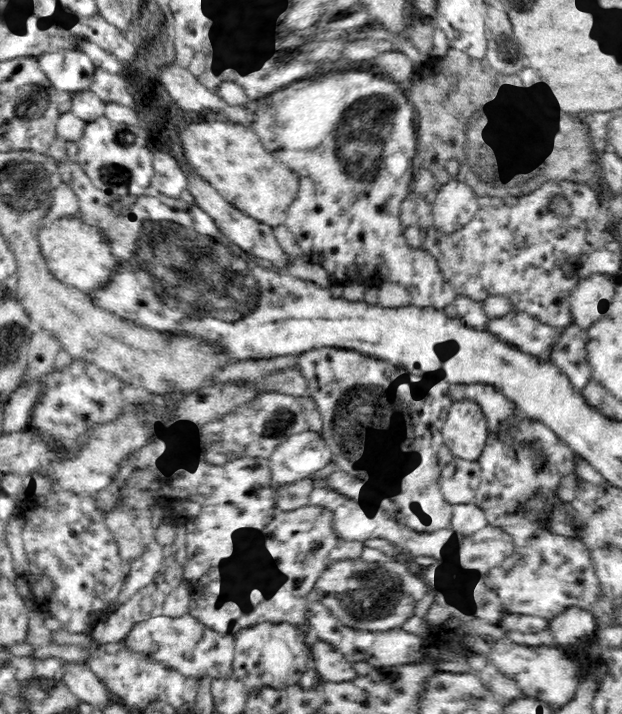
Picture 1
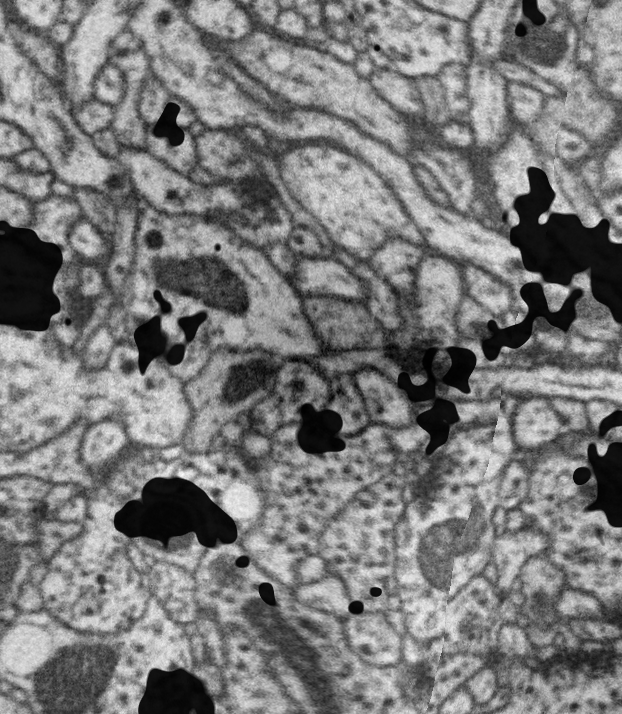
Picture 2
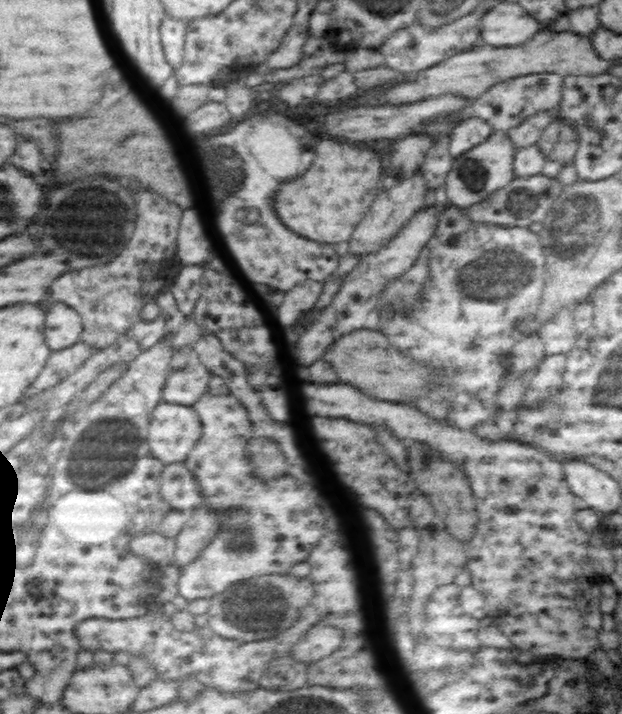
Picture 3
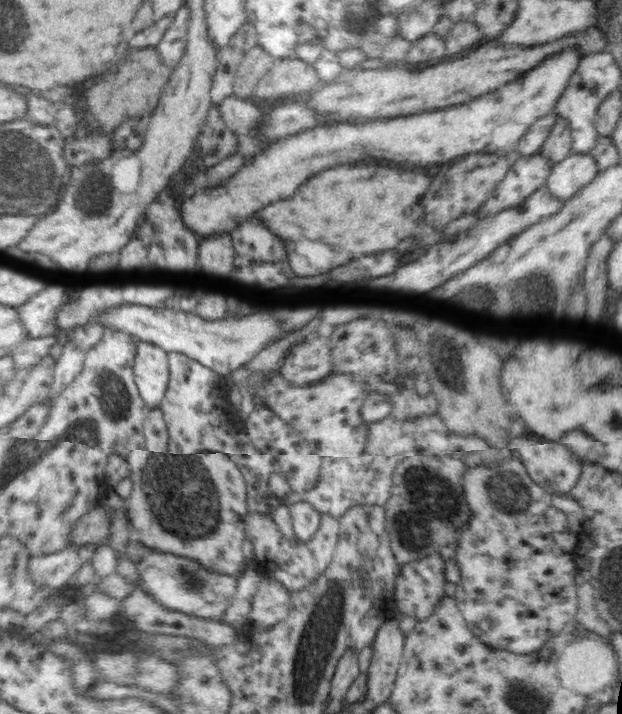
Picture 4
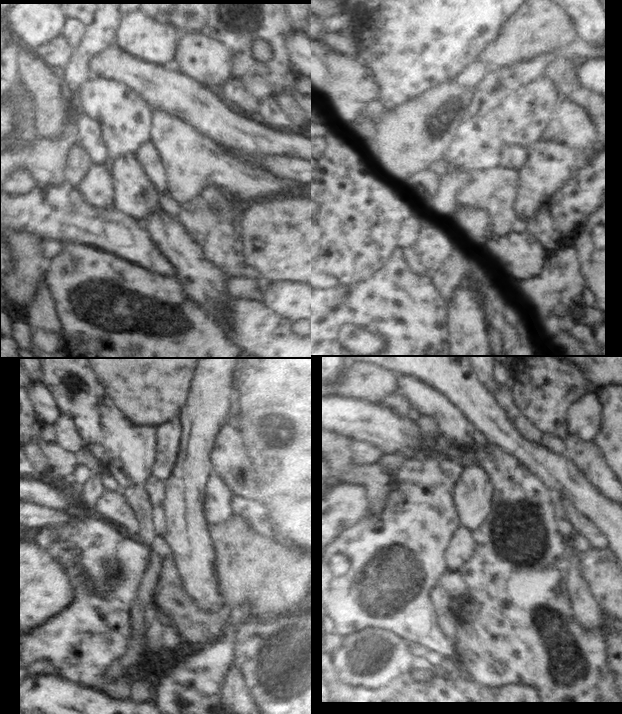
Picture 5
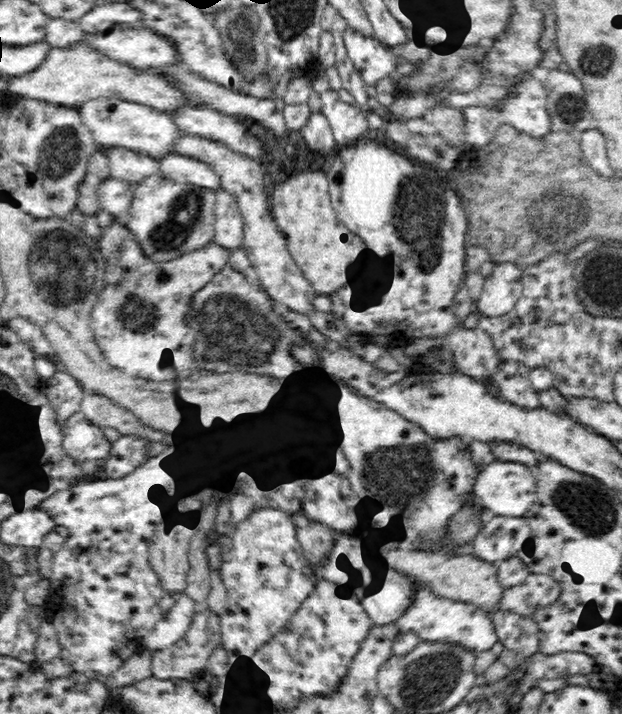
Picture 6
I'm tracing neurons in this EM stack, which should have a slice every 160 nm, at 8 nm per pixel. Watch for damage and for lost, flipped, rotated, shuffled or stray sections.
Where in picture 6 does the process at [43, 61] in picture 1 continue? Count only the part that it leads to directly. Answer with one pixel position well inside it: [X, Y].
[117, 123]

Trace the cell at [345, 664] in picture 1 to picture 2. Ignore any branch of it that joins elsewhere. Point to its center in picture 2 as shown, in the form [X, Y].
[374, 639]

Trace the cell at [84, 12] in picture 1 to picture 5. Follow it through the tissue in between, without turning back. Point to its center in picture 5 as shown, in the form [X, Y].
[138, 33]

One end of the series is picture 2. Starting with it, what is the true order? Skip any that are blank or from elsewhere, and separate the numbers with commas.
2, 4, 5, 3, 6, 1

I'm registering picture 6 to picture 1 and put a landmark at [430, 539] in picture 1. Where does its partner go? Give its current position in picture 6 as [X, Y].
[474, 595]

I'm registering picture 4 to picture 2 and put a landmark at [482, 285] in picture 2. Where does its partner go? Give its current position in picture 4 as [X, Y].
[185, 261]

